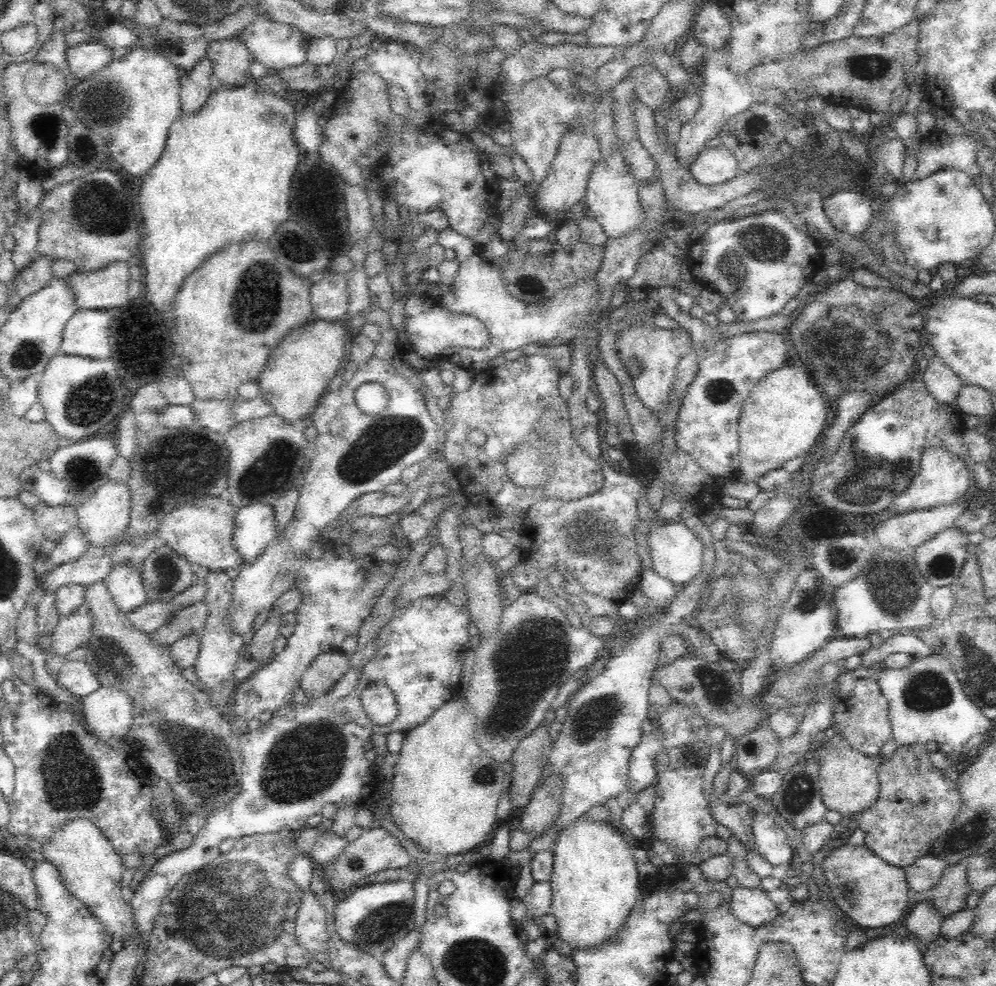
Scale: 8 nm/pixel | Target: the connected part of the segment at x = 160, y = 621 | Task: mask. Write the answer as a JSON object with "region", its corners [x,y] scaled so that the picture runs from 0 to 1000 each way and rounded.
{"region":[[[147,609],[141,617],[131,621],[129,627],[137,637],[141,637],[149,643],[155,643],[159,637],[163,637],[167,631],[171,631],[179,619],[181,617],[175,615],[173,611],[149,611]]]}

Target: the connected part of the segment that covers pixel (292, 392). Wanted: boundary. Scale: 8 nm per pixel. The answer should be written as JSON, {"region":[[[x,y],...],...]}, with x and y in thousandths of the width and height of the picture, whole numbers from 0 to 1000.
{"region":[[[323,327],[305,329],[295,333],[275,355],[267,367],[265,377],[259,383],[261,402],[273,412],[275,420],[295,430],[297,426],[309,424],[315,420],[321,404],[329,398],[331,385],[343,377],[347,367],[347,345],[351,331],[345,327]]]}

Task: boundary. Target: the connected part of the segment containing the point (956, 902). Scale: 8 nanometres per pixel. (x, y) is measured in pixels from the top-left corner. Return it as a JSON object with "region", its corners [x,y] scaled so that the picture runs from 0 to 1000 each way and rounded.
{"region":[[[966,874],[966,876],[952,878],[946,884],[946,888],[942,890],[942,897],[936,901],[930,915],[936,917],[946,931],[952,931],[958,925],[964,925],[970,921],[974,907],[976,903],[972,901],[970,874]]]}

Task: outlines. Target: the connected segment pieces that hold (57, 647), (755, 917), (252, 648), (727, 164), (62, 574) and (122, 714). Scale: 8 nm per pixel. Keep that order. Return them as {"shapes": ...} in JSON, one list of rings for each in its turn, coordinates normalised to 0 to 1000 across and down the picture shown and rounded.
{"shapes":[[[[84,613],[80,615],[80,619],[60,627],[58,635],[50,643],[52,659],[48,663],[64,667],[76,657],[84,657],[90,647],[90,641],[92,641],[92,623],[90,623],[90,617]]],[[[737,901],[733,919],[735,927],[755,941],[775,937],[783,929],[781,919],[773,915],[771,905],[765,901]]],[[[273,619],[269,631],[261,639],[257,639],[253,653],[247,653],[243,657],[243,665],[235,682],[237,694],[243,694],[251,686],[255,686],[259,680],[263,680],[265,673],[269,673],[275,667],[273,659],[279,645],[281,645],[281,625]]],[[[707,150],[703,158],[691,168],[697,181],[707,189],[721,189],[735,181],[745,178],[737,154],[731,150]]],[[[110,552],[106,556],[90,554],[82,566],[68,572],[60,572],[56,574],[56,578],[38,584],[38,596],[44,600],[52,600],[66,592],[82,592],[86,596],[88,592],[106,588],[114,576],[112,562],[116,560],[116,554],[118,552]]],[[[100,696],[80,710],[86,734],[94,740],[96,748],[122,751],[129,746],[133,738],[133,710],[124,700]]]]}

